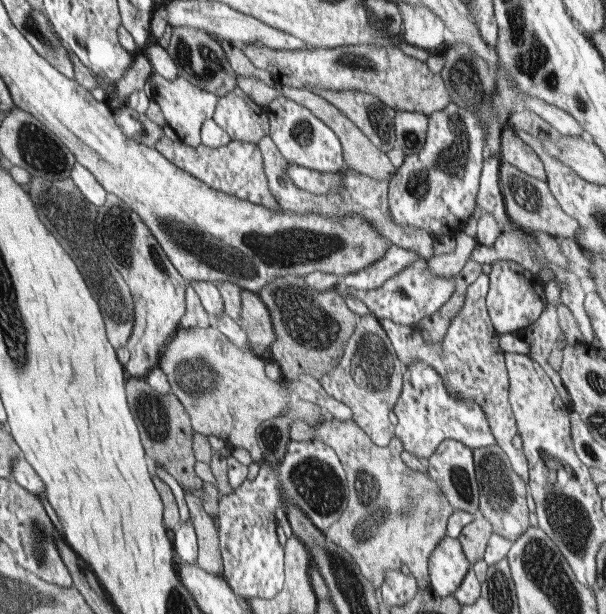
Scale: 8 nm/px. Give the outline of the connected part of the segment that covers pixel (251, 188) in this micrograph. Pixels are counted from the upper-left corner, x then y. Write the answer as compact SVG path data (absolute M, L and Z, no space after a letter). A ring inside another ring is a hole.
M169 134L163 136L154 148L176 167L191 174L194 178L200 179L214 190L224 191L240 200L266 206L272 210L281 210L277 198L267 185L264 160L262 160L262 152L257 144L235 140L217 148L211 148L204 144L190 147Z

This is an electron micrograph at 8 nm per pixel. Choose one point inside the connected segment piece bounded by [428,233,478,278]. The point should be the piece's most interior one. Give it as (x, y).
(445, 265)

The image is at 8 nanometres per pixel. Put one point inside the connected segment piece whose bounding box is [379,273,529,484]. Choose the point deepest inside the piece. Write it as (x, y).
(458, 388)

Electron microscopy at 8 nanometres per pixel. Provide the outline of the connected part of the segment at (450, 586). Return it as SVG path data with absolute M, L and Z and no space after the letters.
M444 538L432 551L428 562L430 591L437 596L454 595L472 567L457 538Z

